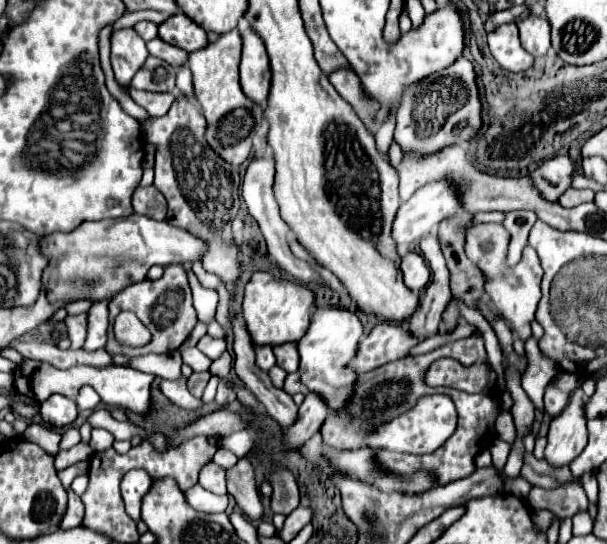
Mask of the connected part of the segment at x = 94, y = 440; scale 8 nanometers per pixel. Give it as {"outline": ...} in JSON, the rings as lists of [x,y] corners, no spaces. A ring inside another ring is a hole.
{"outline":[[[93,429],[89,445],[91,445],[93,451],[105,451],[105,449],[109,449],[113,445],[113,441],[115,439],[113,439],[113,435],[109,431],[105,431],[105,429]]]}

